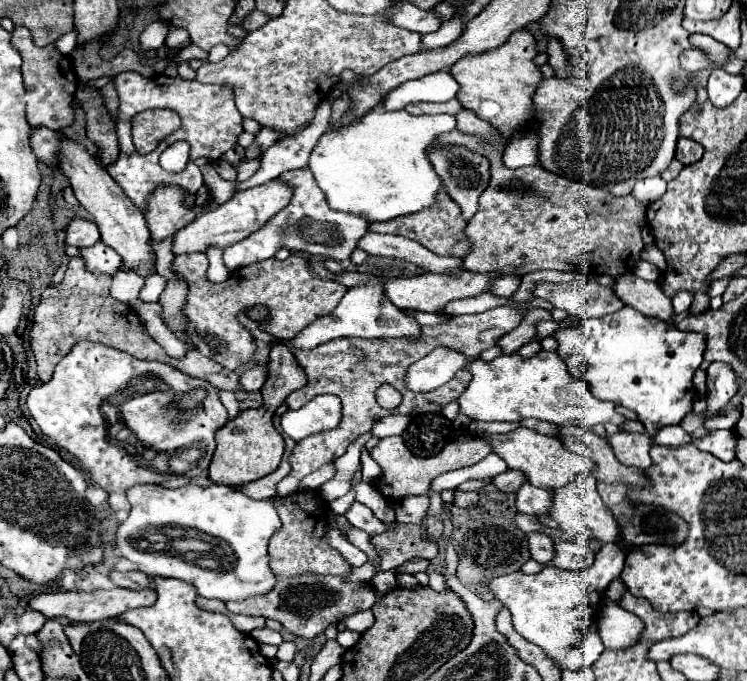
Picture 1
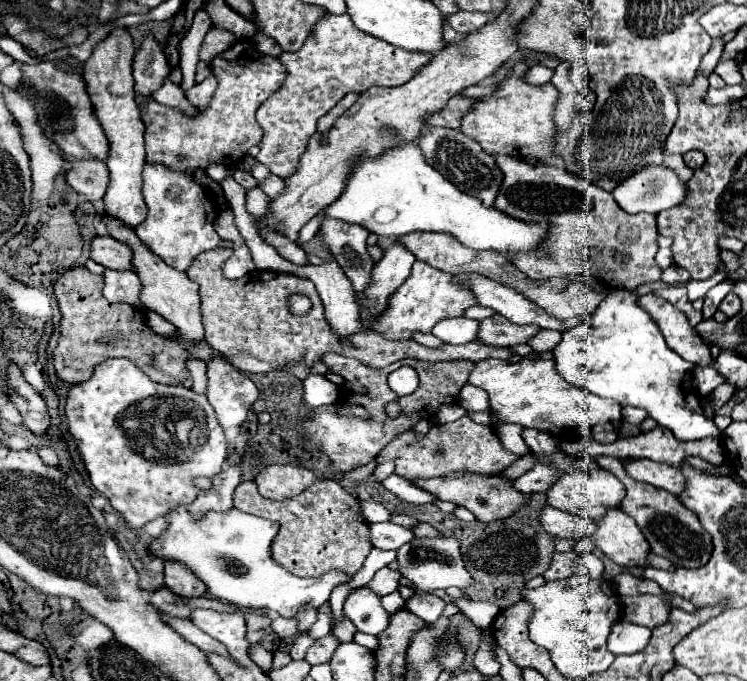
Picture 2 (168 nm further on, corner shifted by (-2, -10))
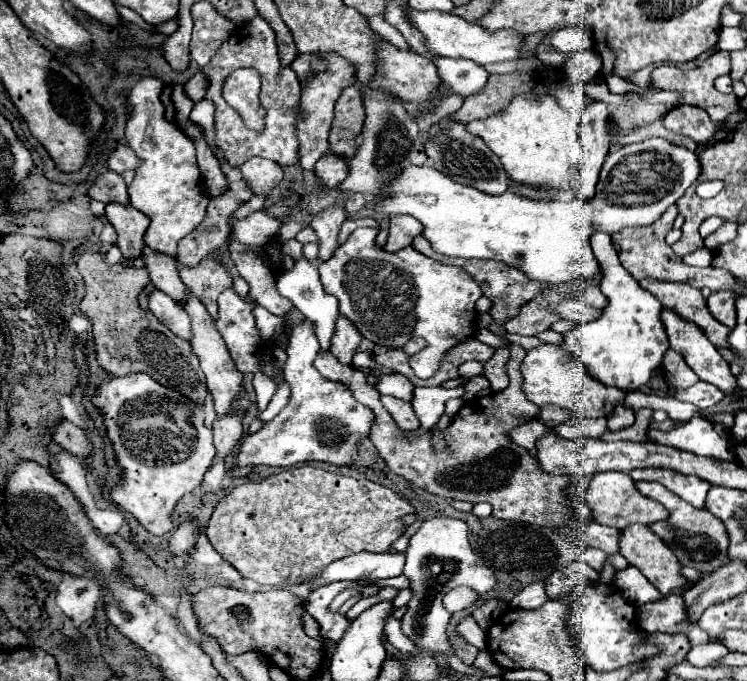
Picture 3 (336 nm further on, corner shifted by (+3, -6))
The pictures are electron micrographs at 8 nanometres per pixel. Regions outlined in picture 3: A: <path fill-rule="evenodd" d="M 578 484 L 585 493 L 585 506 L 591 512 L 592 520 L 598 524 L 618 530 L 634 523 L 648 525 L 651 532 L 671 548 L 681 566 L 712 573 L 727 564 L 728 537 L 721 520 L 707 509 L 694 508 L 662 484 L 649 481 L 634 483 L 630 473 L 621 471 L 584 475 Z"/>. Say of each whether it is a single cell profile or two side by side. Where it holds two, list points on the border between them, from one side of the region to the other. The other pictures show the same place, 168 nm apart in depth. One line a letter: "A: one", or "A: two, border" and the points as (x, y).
A: two, border (635, 483), (640, 491), (660, 503), (667, 512), (664, 519), (648, 525)

